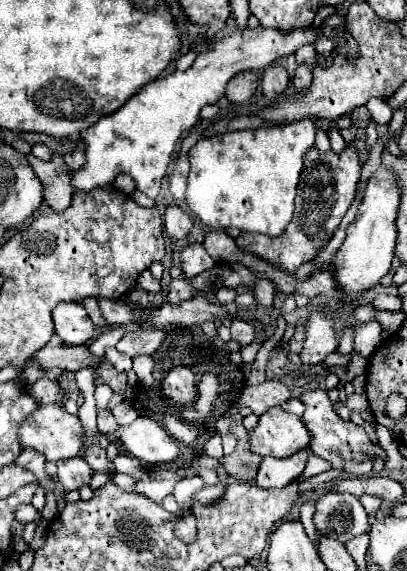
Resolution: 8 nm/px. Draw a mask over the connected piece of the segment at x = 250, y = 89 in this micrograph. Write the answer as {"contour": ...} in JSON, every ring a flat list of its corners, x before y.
{"contour":[[242,71,240,75,236,75,236,79,232,79,232,83,228,83,226,97,232,103,248,103,250,97,256,93,256,87,258,75,254,71]]}

